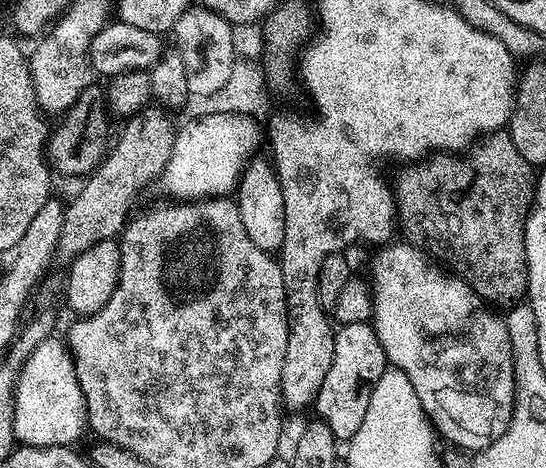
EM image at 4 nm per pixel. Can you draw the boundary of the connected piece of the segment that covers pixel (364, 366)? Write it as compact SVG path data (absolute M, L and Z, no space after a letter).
M368 322L340 326L334 335L332 363L326 368L326 378L322 380L322 388L318 388L316 393L314 410L320 413L317 414L319 421L328 425L337 440L350 440L354 432L362 426L372 395L372 386L378 376L382 376L389 360L380 343L376 341L375 333Z

